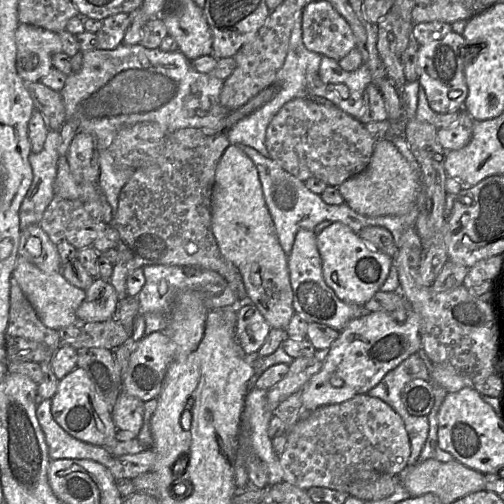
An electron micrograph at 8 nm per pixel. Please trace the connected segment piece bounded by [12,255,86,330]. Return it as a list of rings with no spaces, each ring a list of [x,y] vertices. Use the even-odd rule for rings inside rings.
[[[18,255],[12,276],[46,327],[59,330],[69,325],[82,324],[77,318],[76,310],[85,299],[86,290],[70,284],[61,272],[45,273],[25,257]]]

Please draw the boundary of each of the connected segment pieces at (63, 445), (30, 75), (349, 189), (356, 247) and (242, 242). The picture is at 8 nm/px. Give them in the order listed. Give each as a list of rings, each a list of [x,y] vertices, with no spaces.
[[[44,399],[37,405],[36,410],[48,445],[50,459],[91,459],[109,468],[114,461],[114,456],[105,447],[81,441],[68,434],[53,418],[51,401],[51,399]]]
[[[20,23],[16,33],[16,69],[25,82],[38,82],[51,69],[54,54],[63,52],[58,33]]]
[[[376,139],[367,167],[338,186],[350,208],[359,214],[377,217],[403,215],[416,204],[420,174],[416,173],[389,139]]]
[[[332,222],[316,236],[325,283],[345,302],[364,306],[380,290],[393,258],[370,247],[356,232],[341,222]]]
[[[237,144],[226,148],[216,168],[211,230],[221,254],[239,270],[247,296],[267,323],[271,328],[286,330],[295,314],[287,255],[278,241],[257,168]]]

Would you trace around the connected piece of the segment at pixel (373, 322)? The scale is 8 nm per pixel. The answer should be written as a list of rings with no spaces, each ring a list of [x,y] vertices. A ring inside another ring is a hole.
[[[410,308],[403,323],[397,322],[383,311],[352,319],[325,352],[320,371],[301,389],[304,413],[321,406],[343,403],[356,395],[367,394],[388,372],[421,349],[420,319]]]

